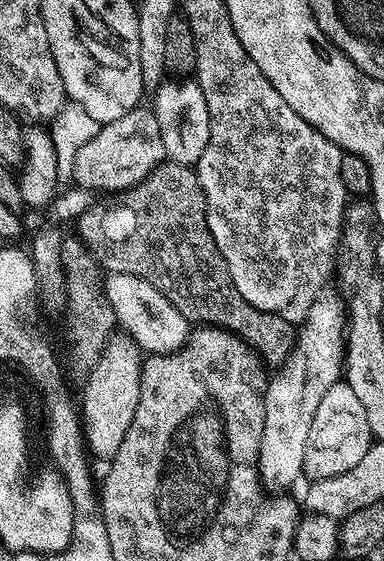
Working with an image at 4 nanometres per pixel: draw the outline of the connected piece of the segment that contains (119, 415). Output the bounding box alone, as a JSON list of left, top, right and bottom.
[81,332,143,460]

